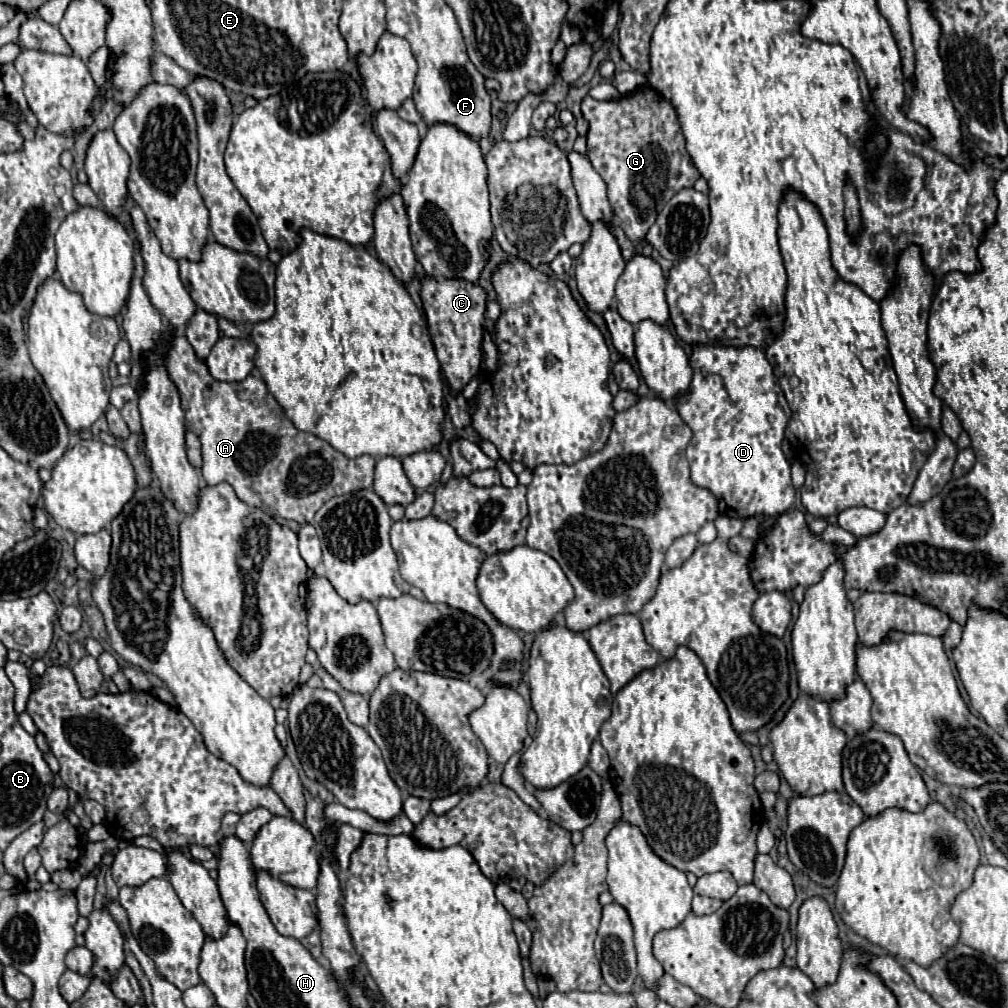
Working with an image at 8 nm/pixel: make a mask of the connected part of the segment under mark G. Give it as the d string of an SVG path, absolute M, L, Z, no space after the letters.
M637 88L627 98L599 102L587 96L581 112L589 122L587 158L605 180L609 202L633 248L641 248L659 210L679 190L691 188L699 172L685 150L685 136L673 106L653 88Z

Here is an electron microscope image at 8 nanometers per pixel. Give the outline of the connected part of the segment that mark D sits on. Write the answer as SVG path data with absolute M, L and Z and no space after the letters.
M693 346L689 362L693 368L693 382L689 392L675 400L675 406L685 424L693 430L693 438L687 446L693 484L711 490L721 504L721 512L731 512L737 518L751 518L755 514L783 514L795 502L789 462L781 450L791 408L787 406L785 394L765 358L765 352L751 346L743 350L735 350L731 346Z

